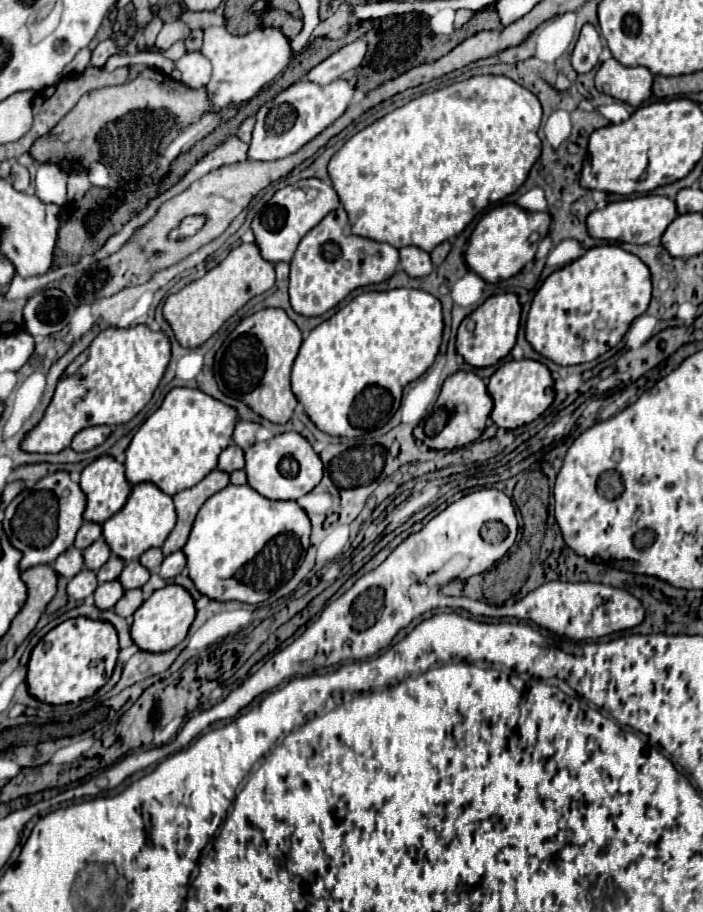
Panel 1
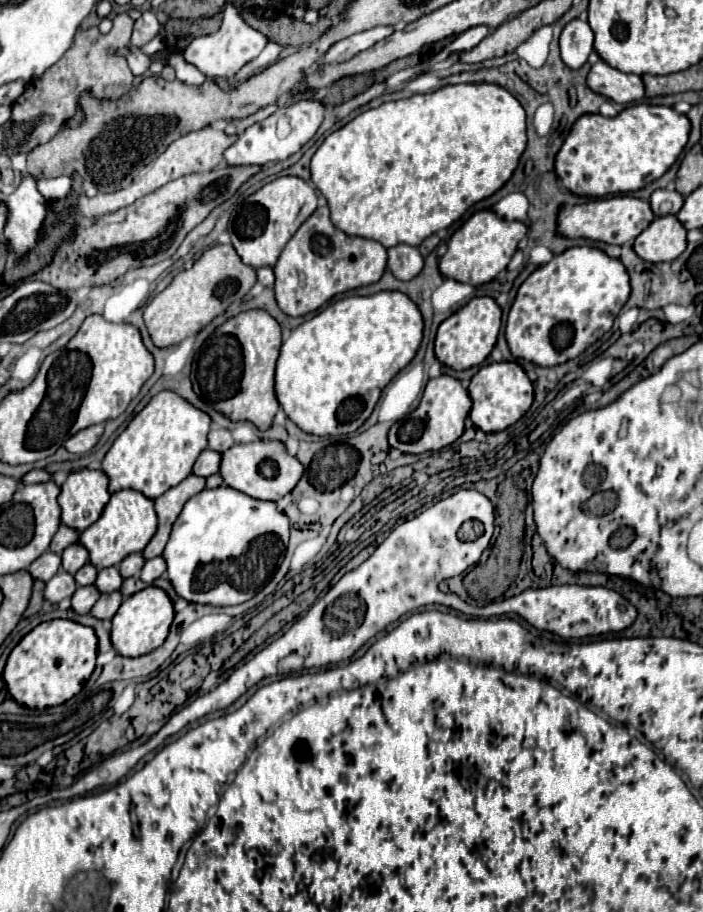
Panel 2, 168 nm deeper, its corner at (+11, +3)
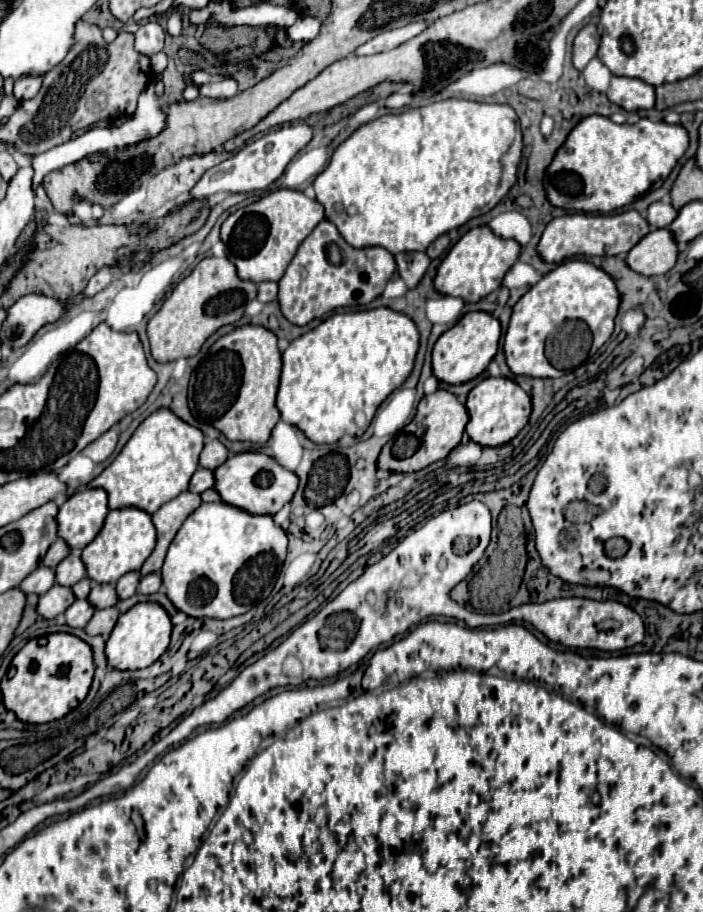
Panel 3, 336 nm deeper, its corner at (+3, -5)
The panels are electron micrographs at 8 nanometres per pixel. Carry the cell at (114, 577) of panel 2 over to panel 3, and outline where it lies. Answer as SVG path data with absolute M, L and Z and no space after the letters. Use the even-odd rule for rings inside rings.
M93 583L87 601L89 601L95 609L107 609L107 607L113 607L113 605L117 605L115 587L109 585L109 583L103 583L103 585Z

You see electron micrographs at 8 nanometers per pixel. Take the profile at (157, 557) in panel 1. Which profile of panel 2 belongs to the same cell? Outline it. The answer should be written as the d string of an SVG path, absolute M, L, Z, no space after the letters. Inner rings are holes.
M131 553L131 555L127 555L127 557L119 563L119 571L121 571L121 575L123 575L125 579L127 579L127 577L137 577L139 571L143 569L143 563L145 563L145 559L143 559L141 553Z

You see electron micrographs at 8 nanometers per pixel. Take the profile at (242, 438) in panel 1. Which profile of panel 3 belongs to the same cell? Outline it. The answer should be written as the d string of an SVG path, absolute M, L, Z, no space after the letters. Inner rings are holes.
M213 439L213 441L209 441L209 443L203 447L203 451L201 451L201 455L199 455L199 465L213 471L213 469L217 469L219 465L223 465L227 457L229 457L229 451L223 447L223 443L217 441L217 439Z

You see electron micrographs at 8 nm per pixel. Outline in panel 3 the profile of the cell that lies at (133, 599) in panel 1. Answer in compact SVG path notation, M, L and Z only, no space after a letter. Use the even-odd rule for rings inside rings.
M109 607L109 609L101 609L95 611L93 617L89 619L89 623L85 625L87 635L101 635L103 639L107 639L117 623L119 617L119 609L117 607Z

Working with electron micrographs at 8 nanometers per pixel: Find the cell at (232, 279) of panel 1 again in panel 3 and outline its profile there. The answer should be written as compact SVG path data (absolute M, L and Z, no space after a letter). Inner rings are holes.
M205 257L189 277L177 283L161 309L147 323L151 357L159 363L169 363L181 357L199 353L205 339L223 325L241 319L247 303L257 297L257 285L237 277L235 265L227 257Z

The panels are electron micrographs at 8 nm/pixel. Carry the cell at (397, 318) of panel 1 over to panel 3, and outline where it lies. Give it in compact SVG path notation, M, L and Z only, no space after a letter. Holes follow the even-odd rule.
M379 307L369 311L331 315L315 329L293 339L283 351L283 369L277 391L277 409L281 413L281 419L299 427L305 437L317 445L337 443L343 435L361 437L371 423L377 407L409 377L417 349L419 331L415 323L407 315L393 309Z

